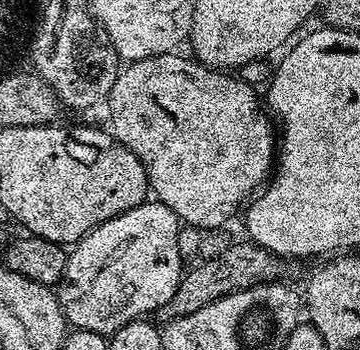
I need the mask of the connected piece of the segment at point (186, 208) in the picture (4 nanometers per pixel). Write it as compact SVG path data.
M172 52L127 62L109 92L105 109L111 117L110 133L141 160L150 193L168 206L180 223L215 232L238 210L240 213L244 203L270 179L277 161L277 130L249 83L186 57Z

